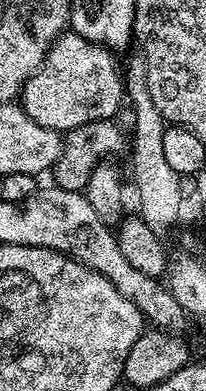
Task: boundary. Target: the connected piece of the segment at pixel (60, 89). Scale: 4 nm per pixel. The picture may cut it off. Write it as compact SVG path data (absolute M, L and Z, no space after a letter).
M63 33L49 50L45 64L25 82L19 96L27 117L58 133L68 133L84 123L113 119L123 103L123 75L117 72L114 52L72 33Z

